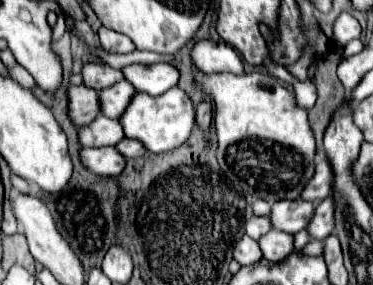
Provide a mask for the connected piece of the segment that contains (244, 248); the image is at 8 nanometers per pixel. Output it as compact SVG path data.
M242 236L242 240L238 240L238 244L234 244L234 260L240 266L248 266L250 262L258 262L262 260L262 252L256 244L256 240L252 240L250 236Z

